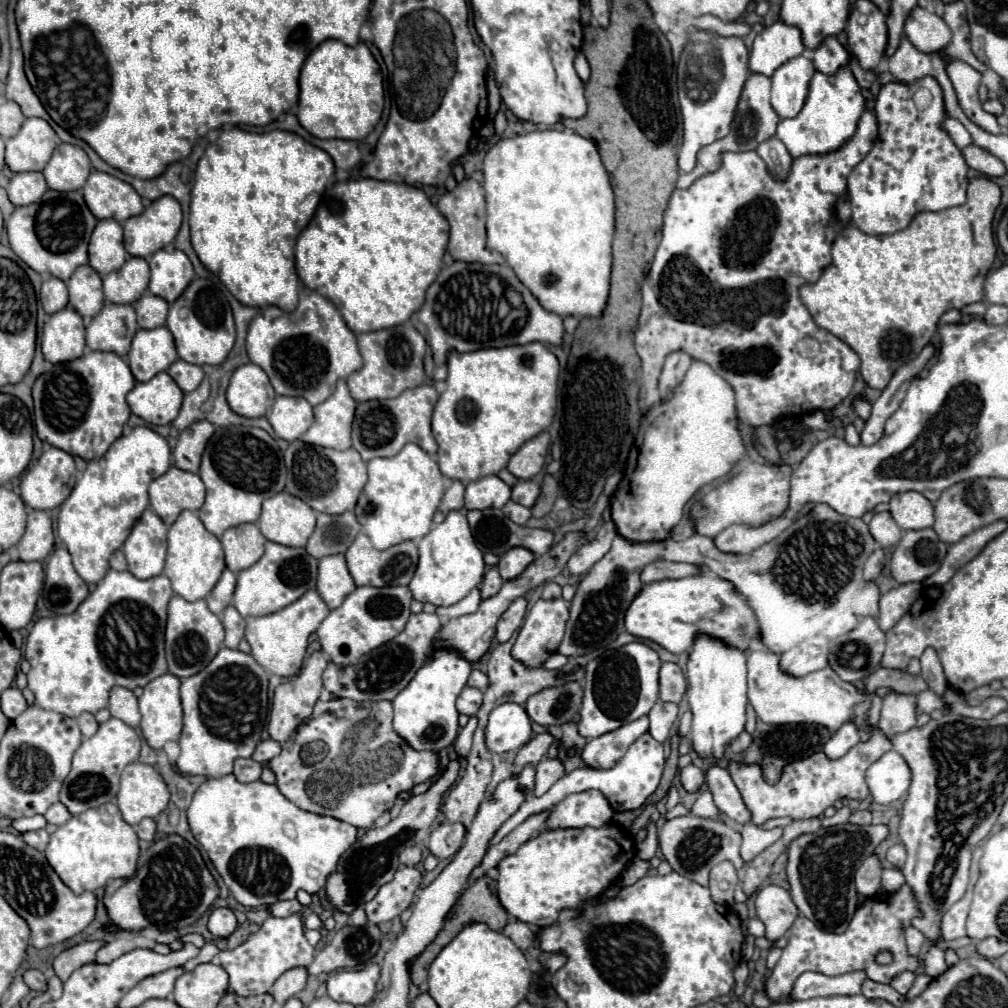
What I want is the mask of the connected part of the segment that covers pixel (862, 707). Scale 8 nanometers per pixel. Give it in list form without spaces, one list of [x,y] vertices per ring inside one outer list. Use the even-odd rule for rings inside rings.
[[[752,650],[748,652],[748,700],[752,708],[756,710],[756,716],[766,722],[766,724],[800,724],[800,722],[810,722],[810,724],[822,724],[828,730],[838,730],[840,724],[848,722],[850,718],[862,716],[864,712],[864,722],[866,722],[866,712],[870,708],[870,698],[862,692],[858,692],[852,684],[840,680],[836,672],[832,672],[830,666],[826,666],[820,672],[812,672],[808,676],[790,676],[780,668],[780,660],[774,652],[768,650]]]

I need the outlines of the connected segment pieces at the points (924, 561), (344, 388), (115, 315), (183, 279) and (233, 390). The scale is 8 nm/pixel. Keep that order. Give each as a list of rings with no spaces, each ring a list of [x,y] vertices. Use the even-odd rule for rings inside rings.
[[[932,528],[910,530],[892,554],[892,576],[900,584],[922,582],[940,568],[946,552],[948,544],[944,544]]]
[[[348,378],[338,380],[336,392],[324,402],[314,406],[314,424],[302,436],[304,442],[334,448],[334,450],[348,450],[350,444],[350,430],[356,410],[356,400],[350,396]]]
[[[106,304],[102,312],[86,326],[86,344],[90,350],[126,356],[136,330],[136,312],[132,306]]]
[[[164,248],[148,256],[146,262],[152,274],[148,290],[154,296],[164,298],[168,304],[172,304],[194,278],[192,262],[182,250]]]
[[[252,362],[236,368],[230,378],[226,398],[230,408],[244,418],[260,418],[272,408],[276,392],[264,370]]]

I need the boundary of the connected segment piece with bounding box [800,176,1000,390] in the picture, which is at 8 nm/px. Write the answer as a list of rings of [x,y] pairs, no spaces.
[[[982,176],[968,184],[966,204],[940,212],[920,212],[902,232],[870,236],[848,224],[832,244],[832,266],[822,272],[818,282],[800,288],[800,298],[814,322],[844,340],[858,354],[862,360],[860,374],[870,388],[884,390],[894,372],[914,360],[922,348],[932,342],[944,312],[950,308],[964,308],[984,298],[984,280],[997,252],[992,222],[998,204],[998,184]]]

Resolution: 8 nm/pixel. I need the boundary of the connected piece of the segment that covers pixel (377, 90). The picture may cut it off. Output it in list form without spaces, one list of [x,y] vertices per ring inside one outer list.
[[[326,40],[310,52],[300,72],[297,119],[316,138],[366,138],[384,110],[380,68],[364,42],[346,46],[340,40]]]

